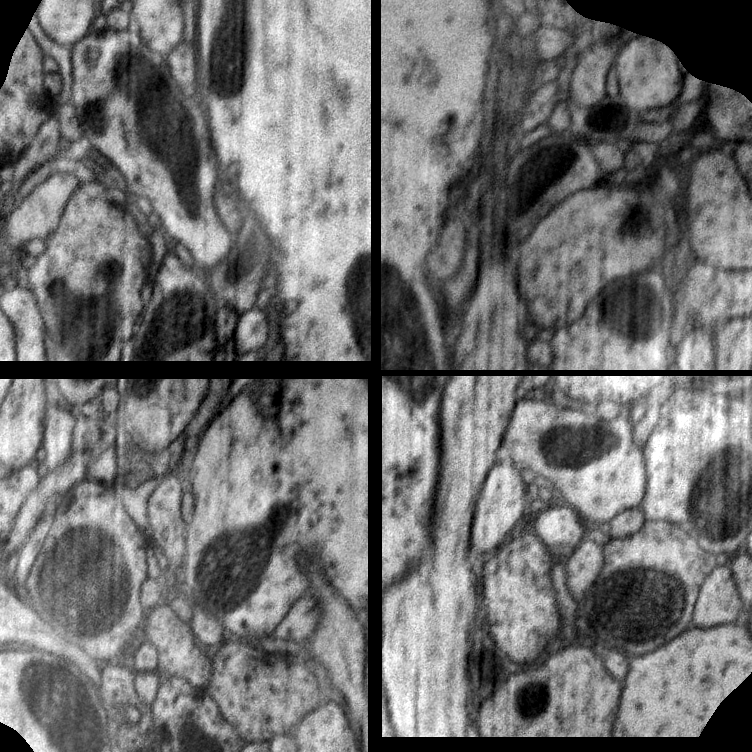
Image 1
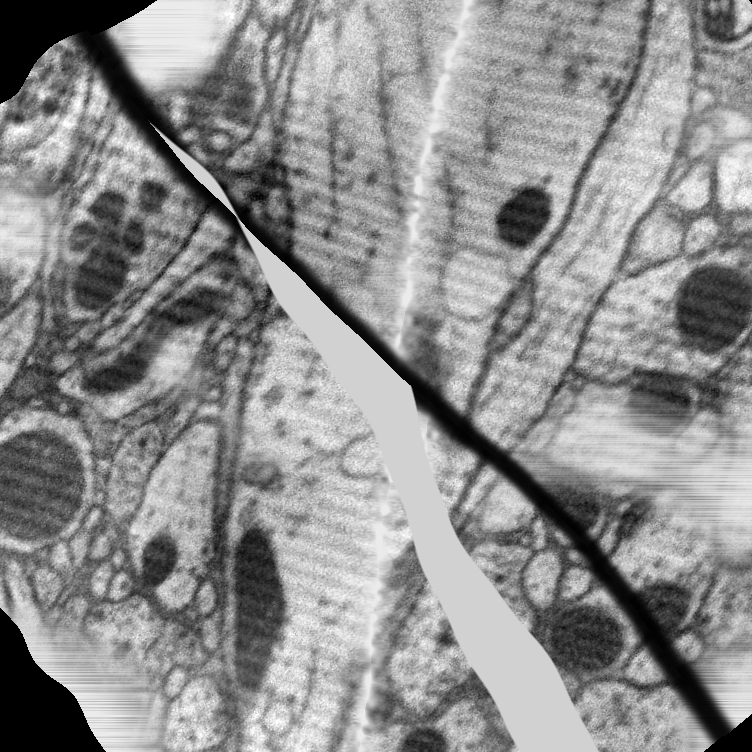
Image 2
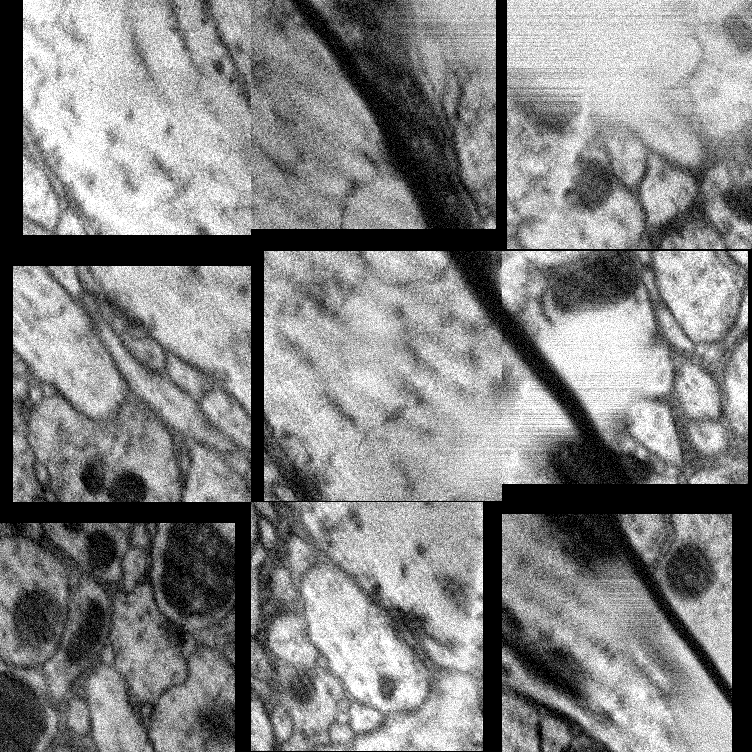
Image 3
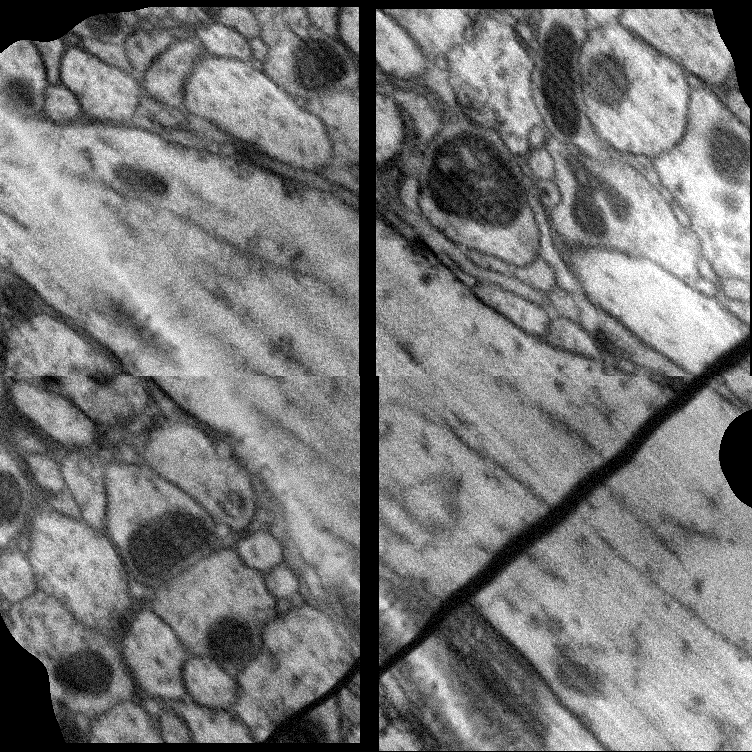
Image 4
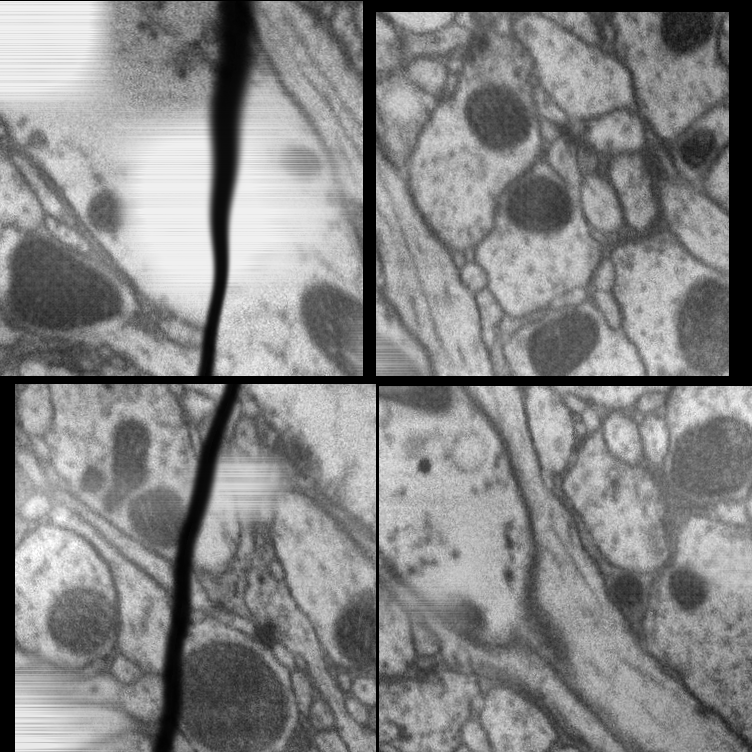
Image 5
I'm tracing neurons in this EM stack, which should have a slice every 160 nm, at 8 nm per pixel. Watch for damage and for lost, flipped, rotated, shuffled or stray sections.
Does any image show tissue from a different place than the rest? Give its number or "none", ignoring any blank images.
none

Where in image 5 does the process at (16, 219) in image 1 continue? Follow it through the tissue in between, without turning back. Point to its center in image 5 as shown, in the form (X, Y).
(35, 405)

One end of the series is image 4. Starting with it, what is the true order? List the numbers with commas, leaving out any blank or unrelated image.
4, 3, 2, 5, 1

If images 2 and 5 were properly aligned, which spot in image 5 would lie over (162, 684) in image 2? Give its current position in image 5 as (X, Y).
(460, 733)

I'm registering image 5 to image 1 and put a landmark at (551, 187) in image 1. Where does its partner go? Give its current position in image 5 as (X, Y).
(385, 141)

